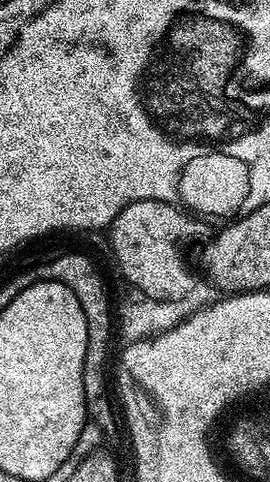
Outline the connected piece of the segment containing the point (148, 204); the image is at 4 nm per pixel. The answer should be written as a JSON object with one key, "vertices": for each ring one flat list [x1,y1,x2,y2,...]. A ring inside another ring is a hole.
{"vertices":[[133,200,112,219,110,233,112,232,112,252,116,255,116,264,120,272,137,288,141,297,149,300,180,299,190,293,197,284,197,277,192,277,188,269,188,260,184,255,188,252,192,240,207,241,210,236,209,225,203,219,193,218,185,209,174,204,167,204,161,200]]}

